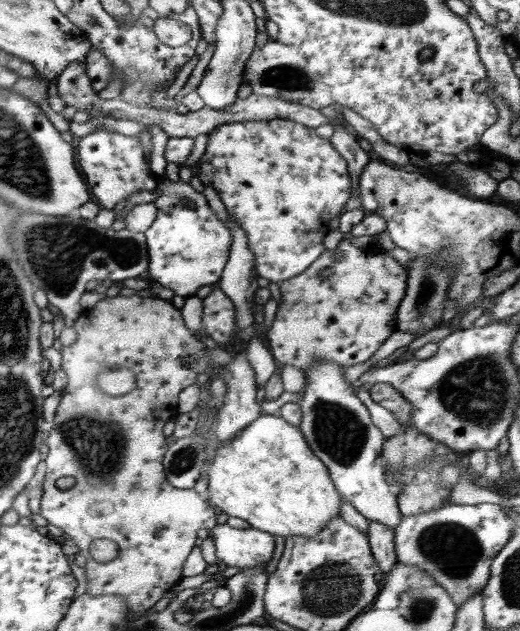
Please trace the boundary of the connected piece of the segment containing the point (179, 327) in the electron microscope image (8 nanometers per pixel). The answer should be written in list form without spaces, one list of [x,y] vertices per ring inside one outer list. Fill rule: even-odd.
[[[114,296],[114,298],[104,298],[100,300],[91,310],[86,310],[74,323],[76,329],[76,342],[71,346],[63,347],[61,350],[62,364],[61,367],[66,373],[67,383],[62,391],[62,402],[60,408],[56,412],[54,418],[54,428],[52,434],[48,436],[46,444],[48,444],[48,456],[46,456],[46,474],[43,483],[43,494],[41,497],[40,514],[46,518],[50,524],[58,526],[65,532],[65,537],[72,536],[72,540],[76,542],[76,546],[80,548],[79,554],[86,557],[86,576],[88,578],[87,585],[89,590],[86,592],[92,596],[116,595],[119,596],[125,605],[134,612],[147,612],[168,590],[170,590],[179,580],[182,579],[182,569],[192,549],[196,546],[198,537],[196,532],[200,528],[207,528],[209,531],[217,525],[216,515],[218,510],[194,489],[177,489],[174,488],[167,480],[163,471],[163,456],[168,450],[170,441],[164,437],[162,433],[165,424],[170,419],[175,419],[181,413],[188,413],[200,402],[200,385],[195,384],[196,368],[190,366],[187,361],[191,356],[195,357],[197,352],[205,349],[205,345],[199,340],[199,337],[186,328],[183,317],[179,312],[179,308],[170,301],[158,299],[157,297],[142,298],[142,296]],[[128,368],[136,375],[135,388],[128,394],[122,396],[110,396],[99,388],[97,381],[99,374],[105,369]],[[62,476],[72,476],[76,480],[76,485],[70,489],[60,489],[56,487],[56,480]],[[98,538],[107,538],[114,540],[118,544],[119,558],[114,558],[110,562],[96,562],[90,557],[90,544]]]

